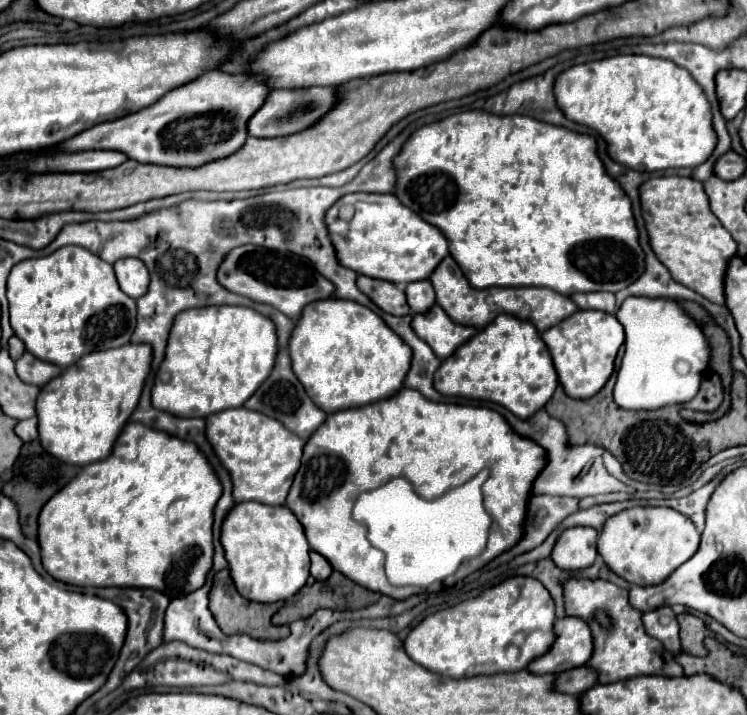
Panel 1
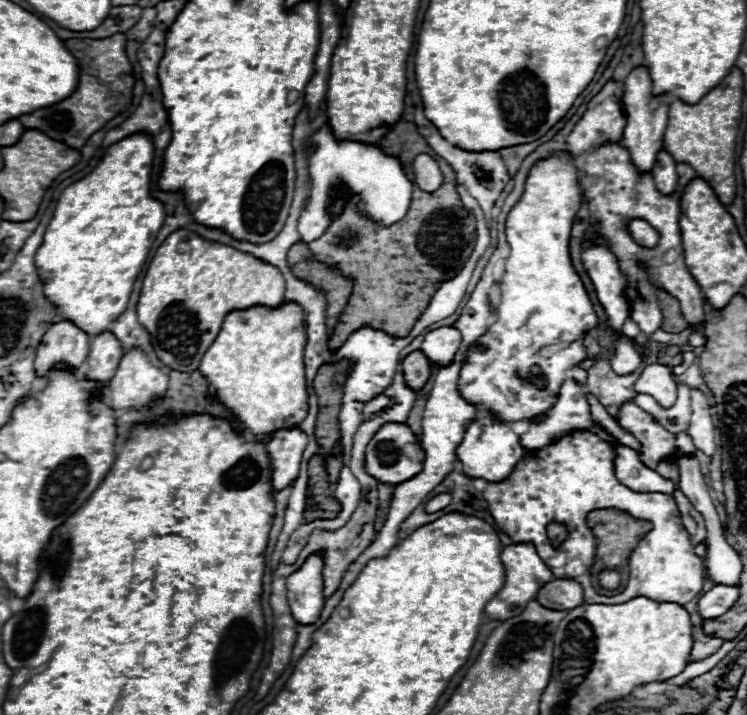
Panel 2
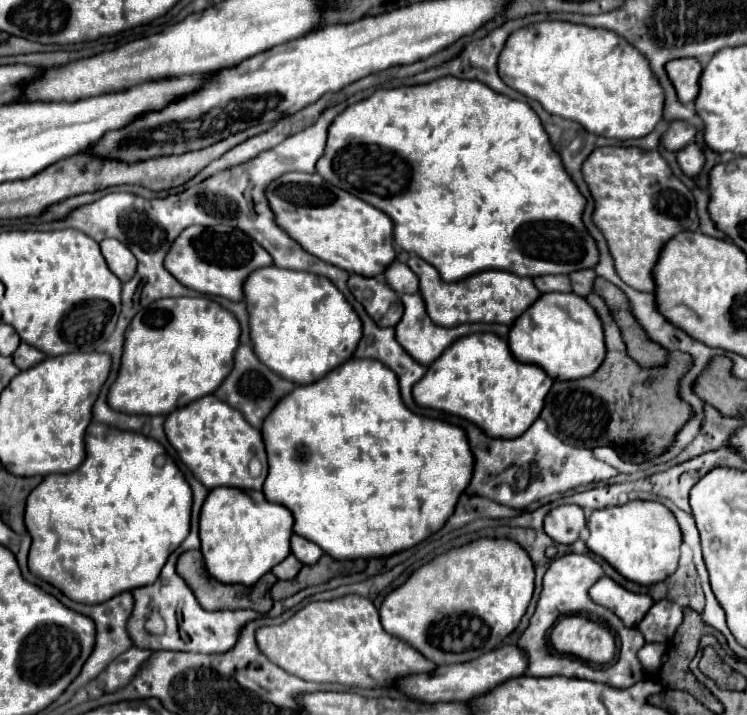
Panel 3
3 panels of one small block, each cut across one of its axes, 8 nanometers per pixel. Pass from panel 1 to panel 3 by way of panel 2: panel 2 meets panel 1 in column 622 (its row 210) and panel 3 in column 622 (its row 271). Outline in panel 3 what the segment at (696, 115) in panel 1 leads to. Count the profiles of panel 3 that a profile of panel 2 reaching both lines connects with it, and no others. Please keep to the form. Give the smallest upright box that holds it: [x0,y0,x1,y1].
[498,22,664,138]

